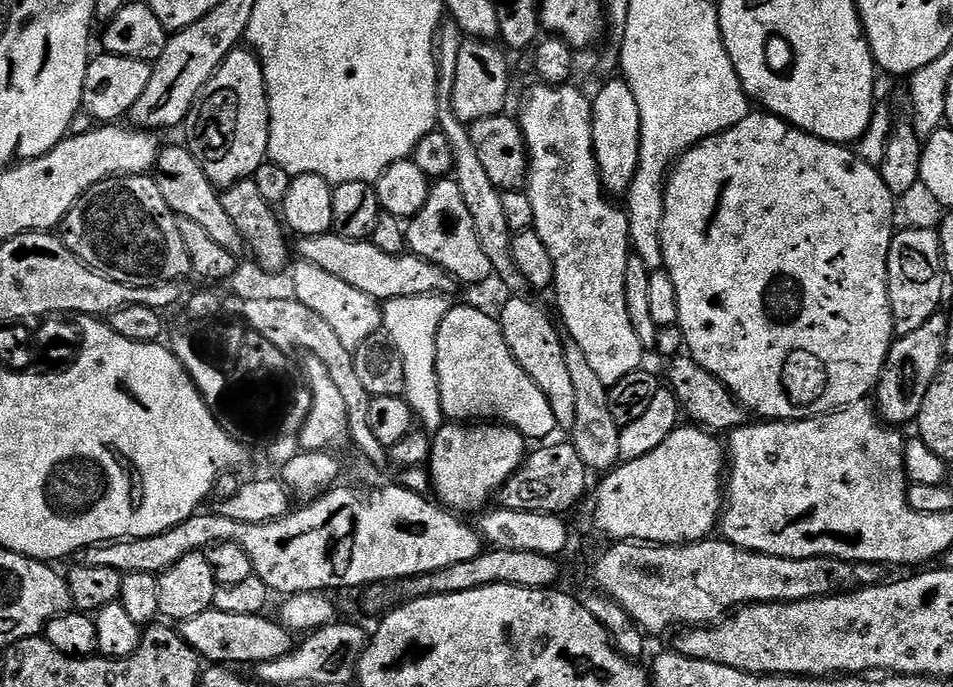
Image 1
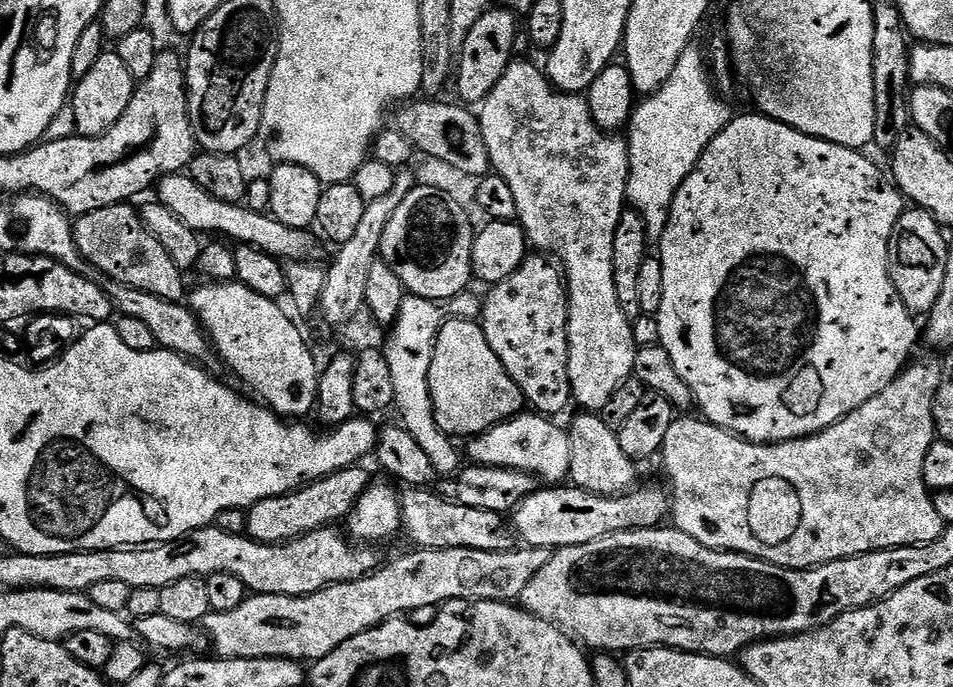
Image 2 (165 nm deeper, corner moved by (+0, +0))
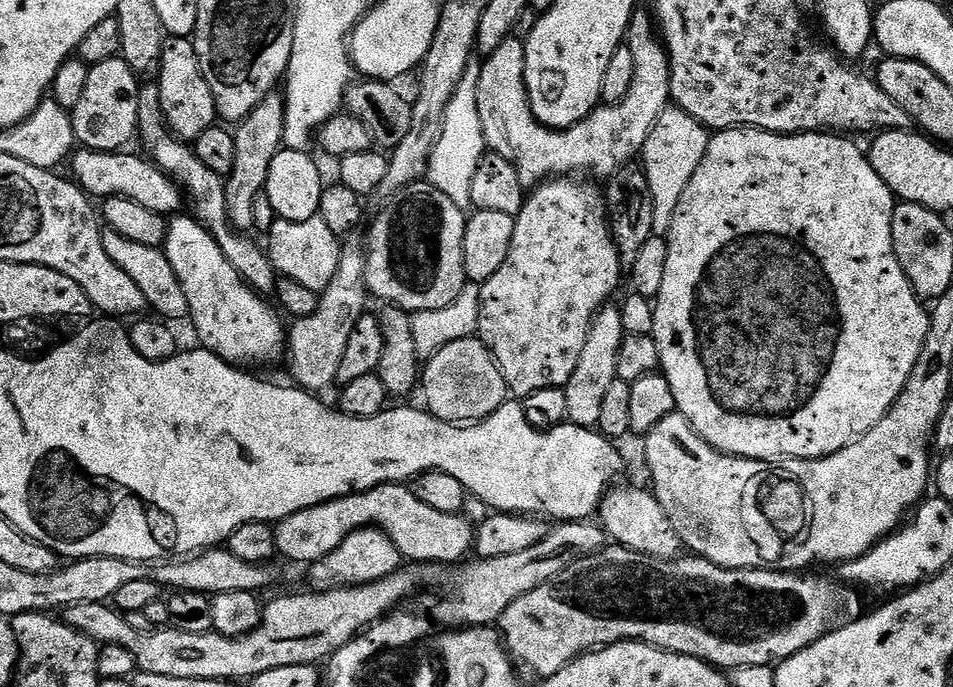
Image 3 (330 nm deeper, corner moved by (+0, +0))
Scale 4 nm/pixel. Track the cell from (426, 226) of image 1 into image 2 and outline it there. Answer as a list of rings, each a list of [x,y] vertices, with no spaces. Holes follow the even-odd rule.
[[[413,187],[410,194],[394,210],[386,230],[382,234],[379,259],[384,260],[398,274],[405,293],[408,296],[417,296],[423,300],[441,302],[452,300],[468,283],[473,283],[472,275],[472,242],[474,227],[472,220],[464,213],[464,208],[456,200],[443,196],[436,188]]]

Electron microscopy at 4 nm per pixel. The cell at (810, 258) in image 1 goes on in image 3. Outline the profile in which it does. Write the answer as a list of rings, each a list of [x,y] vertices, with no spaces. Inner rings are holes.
[[[726,128],[726,129],[723,129],[723,130],[720,130],[720,131],[717,131],[717,132],[716,132],[716,133],[715,133],[715,135],[713,135],[713,136],[712,136],[712,137],[711,137],[711,139],[709,139],[709,141],[708,141],[708,149],[707,149],[707,150],[706,150],[706,154],[705,154],[705,155],[704,155],[704,157],[703,157],[703,158],[702,158],[702,162],[701,162],[701,163],[700,163],[700,165],[699,165],[699,166],[698,166],[698,170],[694,170],[694,178],[690,178],[690,182],[689,182],[689,183],[688,183],[688,185],[687,185],[687,186],[686,186],[686,190],[685,190],[685,191],[684,191],[684,193],[683,193],[683,194],[682,194],[682,198],[681,198],[681,199],[680,199],[680,201],[679,201],[679,202],[678,202],[678,206],[677,206],[677,207],[676,207],[676,209],[675,209],[675,210],[674,210],[674,214],[673,214],[673,215],[672,215],[672,221],[670,221],[670,223],[668,223],[668,227],[667,227],[667,229],[666,229],[666,239],[667,239],[667,242],[668,242],[668,253],[667,253],[667,254],[666,254],[666,270],[665,270],[665,273],[664,273],[664,274],[662,274],[662,290],[661,290],[661,291],[660,291],[660,292],[659,292],[659,294],[658,294],[658,295],[657,295],[657,296],[656,296],[656,298],[655,298],[655,301],[654,301],[654,326],[653,326],[653,327],[652,327],[652,334],[651,334],[651,338],[652,338],[652,340],[653,340],[653,341],[654,341],[654,343],[655,343],[655,344],[656,344],[656,359],[657,359],[657,361],[658,361],[658,368],[659,368],[659,371],[660,371],[660,372],[661,372],[661,373],[662,373],[662,374],[663,374],[663,375],[664,375],[664,377],[665,377],[665,378],[666,378],[666,382],[670,382],[670,390],[671,390],[671,391],[672,391],[672,394],[673,394],[673,396],[674,396],[674,402],[675,402],[675,403],[676,403],[676,411],[677,411],[677,412],[679,412],[679,413],[680,413],[680,415],[681,415],[681,416],[683,416],[683,417],[684,417],[684,419],[685,419],[685,420],[687,420],[687,421],[688,421],[688,423],[689,423],[689,424],[691,424],[691,425],[692,425],[692,428],[693,428],[693,430],[695,430],[695,432],[696,432],[696,433],[698,433],[698,435],[699,435],[699,436],[701,436],[701,438],[702,438],[702,439],[704,439],[704,441],[706,441],[706,442],[707,442],[707,443],[708,443],[708,444],[709,444],[709,445],[710,445],[710,447],[712,447],[712,448],[717,448],[717,449],[718,449],[718,451],[719,451],[719,452],[724,452],[724,453],[726,453],[726,454],[727,454],[727,455],[728,455],[728,456],[741,456],[741,457],[742,457],[742,458],[746,458],[746,459],[747,459],[747,460],[817,460],[817,459],[818,459],[818,458],[822,458],[822,457],[823,457],[823,456],[829,456],[829,455],[830,455],[830,454],[834,454],[834,453],[835,453],[835,452],[837,452],[837,451],[838,451],[838,450],[842,450],[842,449],[843,449],[843,448],[845,448],[845,446],[847,446],[847,445],[848,445],[848,443],[850,443],[850,442],[851,442],[851,440],[856,440],[856,439],[858,439],[858,438],[859,438],[859,437],[860,437],[860,436],[861,436],[861,435],[862,435],[862,434],[864,434],[864,433],[866,433],[866,432],[868,432],[868,431],[869,431],[869,429],[871,429],[871,428],[872,428],[872,427],[874,427],[874,425],[875,425],[875,424],[876,424],[876,423],[877,423],[877,421],[879,421],[879,420],[880,420],[880,419],[881,419],[881,417],[883,417],[883,416],[884,416],[884,415],[885,415],[885,413],[887,413],[887,412],[888,412],[888,411],[889,411],[889,409],[891,409],[891,408],[892,408],[892,404],[893,404],[893,402],[894,402],[894,401],[895,401],[895,400],[896,400],[896,398],[897,398],[897,396],[898,396],[898,394],[899,394],[899,393],[900,393],[900,392],[901,392],[901,391],[902,391],[902,390],[903,390],[903,388],[904,388],[904,386],[905,386],[905,384],[906,384],[906,382],[907,382],[907,381],[908,381],[908,378],[909,378],[909,376],[910,376],[910,374],[911,374],[911,373],[912,373],[912,370],[913,370],[913,368],[914,368],[914,366],[915,366],[915,365],[916,365],[916,362],[917,362],[917,358],[918,358],[918,354],[919,354],[919,353],[920,353],[920,350],[921,350],[921,348],[922,348],[922,346],[923,346],[923,345],[924,345],[924,342],[925,342],[925,340],[926,340],[926,334],[927,334],[927,333],[928,333],[928,317],[929,317],[929,315],[930,315],[930,312],[929,312],[929,309],[928,309],[928,308],[927,308],[927,307],[925,307],[925,305],[924,305],[924,304],[923,304],[923,303],[922,303],[922,301],[921,301],[921,299],[920,299],[920,297],[919,297],[919,296],[917,296],[917,294],[916,294],[916,291],[915,291],[915,290],[913,290],[913,289],[912,289],[912,287],[911,287],[911,286],[910,286],[910,282],[909,282],[909,281],[908,281],[908,279],[907,279],[907,278],[906,278],[906,274],[905,274],[905,273],[904,273],[904,271],[903,271],[903,270],[902,270],[902,266],[901,266],[901,265],[900,265],[900,263],[899,263],[899,262],[898,262],[898,258],[897,258],[897,257],[896,257],[896,255],[895,255],[895,254],[894,254],[894,250],[893,250],[893,249],[892,249],[892,212],[893,212],[893,211],[894,211],[894,210],[895,210],[895,208],[896,208],[896,205],[897,205],[897,201],[896,201],[896,200],[895,200],[895,199],[894,199],[894,197],[893,197],[893,194],[892,194],[892,191],[890,191],[890,190],[889,190],[889,188],[888,188],[888,187],[887,187],[887,186],[886,186],[886,182],[882,182],[882,178],[878,178],[878,174],[877,174],[877,173],[876,173],[876,171],[875,171],[875,170],[874,170],[874,166],[873,166],[873,165],[872,165],[872,163],[870,163],[870,162],[869,162],[869,160],[868,160],[868,158],[867,158],[867,155],[865,155],[865,153],[864,153],[864,152],[863,152],[863,151],[862,151],[862,148],[861,148],[861,152],[860,152],[860,148],[859,148],[859,146],[858,146],[858,145],[856,145],[856,144],[851,144],[851,142],[850,142],[850,141],[848,141],[848,140],[851,140],[851,139],[848,139],[848,138],[845,138],[845,137],[844,137],[844,136],[843,136],[843,135],[840,135],[840,134],[825,134],[825,133],[824,133],[824,132],[801,132],[801,133],[799,133],[799,134],[797,134],[797,135],[794,135],[794,136],[780,136],[780,135],[779,135],[779,134],[778,134],[778,133],[777,133],[777,132],[763,132],[763,130],[761,130],[761,129],[760,129],[760,128]]]

